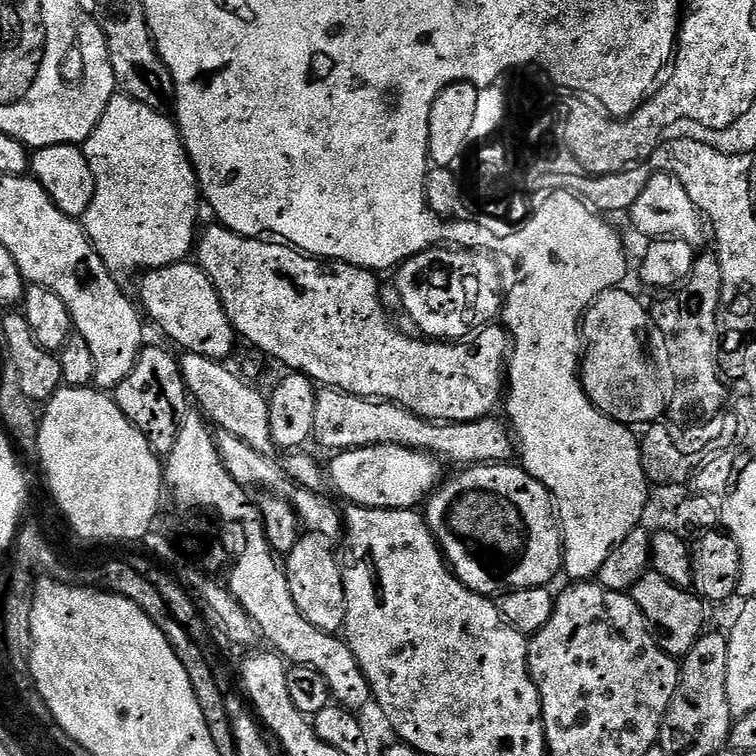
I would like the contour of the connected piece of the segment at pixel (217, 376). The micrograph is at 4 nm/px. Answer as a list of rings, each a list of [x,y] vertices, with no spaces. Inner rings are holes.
[[[184,352],[179,357],[179,362],[180,373],[189,397],[194,401],[195,407],[217,429],[234,434],[236,438],[242,438],[242,442],[246,442],[252,450],[265,454],[273,451],[268,409],[269,397],[264,392],[262,394],[258,389],[251,388],[238,373],[231,372],[227,368],[229,366],[227,363],[219,360],[211,360],[202,354]]]

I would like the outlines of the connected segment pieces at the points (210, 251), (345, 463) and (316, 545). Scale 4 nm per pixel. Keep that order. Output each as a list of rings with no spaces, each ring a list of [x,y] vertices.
[[[212,222],[208,229],[199,233],[194,245],[194,260],[200,265],[200,269],[208,275],[210,282],[218,290],[220,301],[224,307],[224,313],[230,318],[232,327],[236,329],[241,337],[244,336],[260,352],[273,356],[280,364],[285,364],[285,369],[293,372],[304,373],[317,385],[325,388],[339,388],[342,392],[349,392],[351,396],[366,396],[374,400],[388,400],[391,404],[401,404],[406,410],[414,415],[421,416],[427,420],[447,422],[450,424],[461,424],[462,422],[474,422],[481,420],[483,416],[491,416],[497,410],[496,403],[501,403],[502,393],[506,388],[506,357],[510,352],[510,337],[499,323],[485,323],[479,330],[473,331],[470,338],[445,342],[431,338],[419,338],[415,340],[404,332],[399,332],[394,325],[388,321],[388,312],[380,301],[380,284],[376,281],[375,271],[359,268],[353,264],[342,264],[329,262],[323,258],[309,256],[284,242],[273,242],[268,238],[253,238],[240,236],[224,227],[219,222]]]
[[[371,444],[368,448],[349,448],[335,453],[332,465],[326,472],[332,475],[332,484],[345,496],[348,504],[358,504],[361,508],[411,508],[423,505],[441,483],[441,461],[431,452],[417,452],[415,448],[394,446],[393,444]]]
[[[305,531],[294,546],[294,550],[286,554],[286,571],[290,592],[294,594],[294,602],[298,610],[318,630],[336,634],[343,629],[346,622],[346,590],[340,569],[342,560],[332,549],[333,537],[323,536],[321,532]]]

